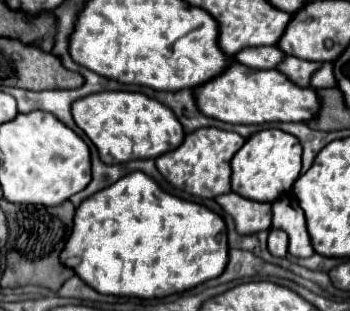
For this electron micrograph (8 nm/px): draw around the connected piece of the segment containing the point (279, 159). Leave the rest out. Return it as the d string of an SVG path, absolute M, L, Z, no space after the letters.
M279 128L255 132L233 156L231 170L233 192L257 202L273 202L291 190L301 172L301 144L293 134L287 134Z

